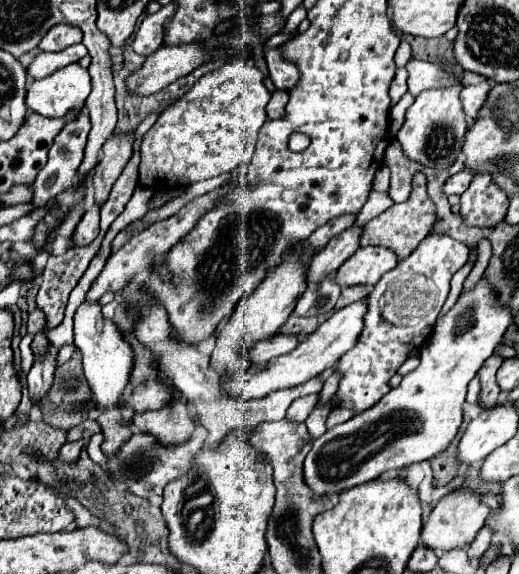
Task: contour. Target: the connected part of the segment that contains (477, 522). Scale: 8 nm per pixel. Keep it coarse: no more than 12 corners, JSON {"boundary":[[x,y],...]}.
{"boundary":[[455,490],[423,524],[437,556],[469,546],[489,516],[477,494]]}

